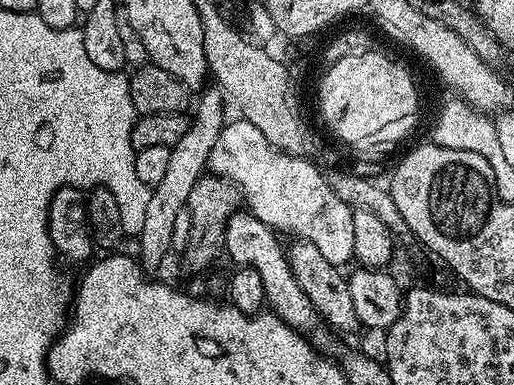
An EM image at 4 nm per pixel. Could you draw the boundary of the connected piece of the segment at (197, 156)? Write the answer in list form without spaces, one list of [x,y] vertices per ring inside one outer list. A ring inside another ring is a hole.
[[[219,88],[213,90],[204,89],[203,95],[194,103],[195,118],[188,125],[185,136],[177,140],[177,144],[171,147],[169,156],[169,165],[165,171],[165,177],[161,184],[157,184],[152,189],[151,194],[142,203],[143,206],[143,223],[139,226],[139,254],[144,267],[159,266],[163,262],[163,257],[167,253],[172,253],[171,237],[173,236],[173,224],[176,223],[176,217],[182,209],[187,209],[189,192],[204,177],[207,170],[207,160],[209,152],[213,150],[213,144],[217,144],[217,136],[221,136],[225,125],[223,118],[223,100],[225,94]]]

